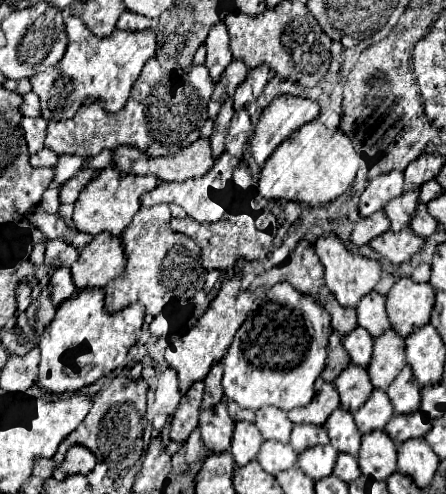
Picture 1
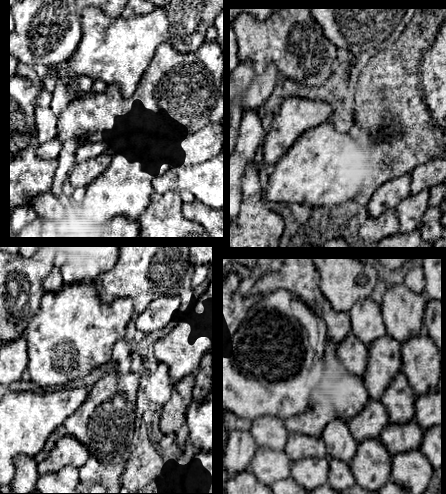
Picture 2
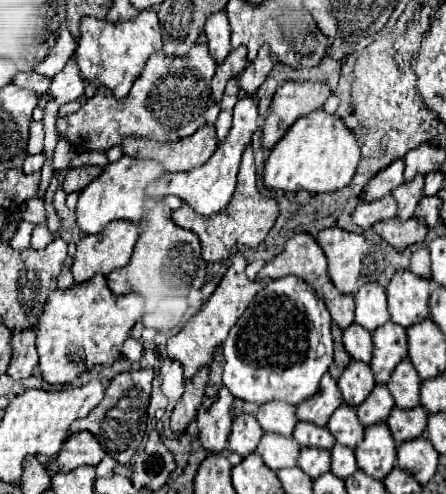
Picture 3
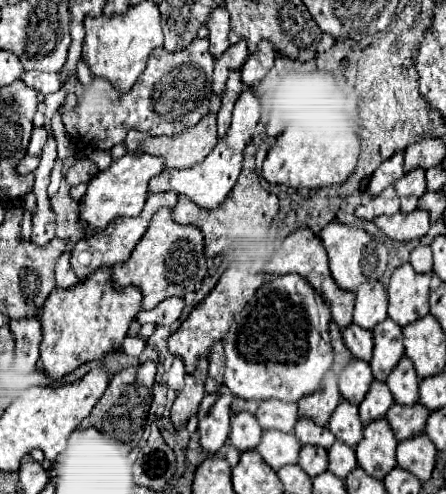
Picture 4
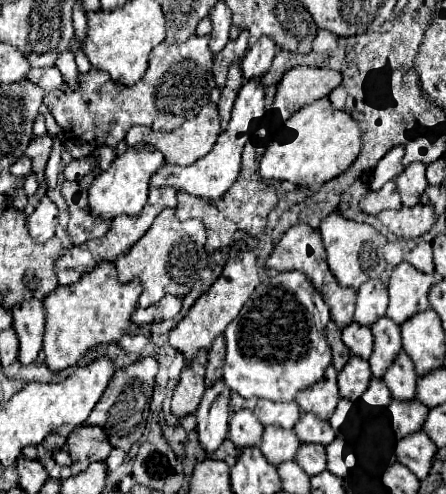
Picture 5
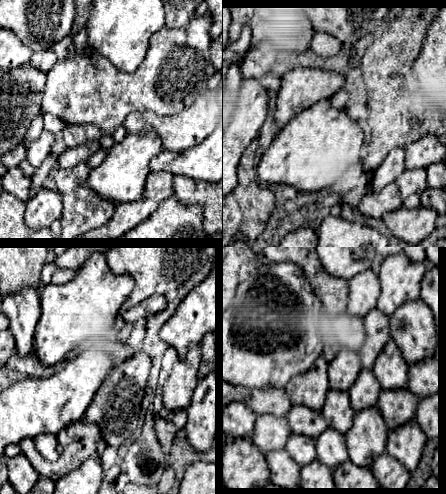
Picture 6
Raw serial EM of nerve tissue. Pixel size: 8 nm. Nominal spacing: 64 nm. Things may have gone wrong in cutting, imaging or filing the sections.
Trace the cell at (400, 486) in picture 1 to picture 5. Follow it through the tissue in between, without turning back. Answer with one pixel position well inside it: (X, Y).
(400, 483)

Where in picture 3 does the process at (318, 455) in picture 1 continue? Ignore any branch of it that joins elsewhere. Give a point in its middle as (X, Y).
(315, 461)

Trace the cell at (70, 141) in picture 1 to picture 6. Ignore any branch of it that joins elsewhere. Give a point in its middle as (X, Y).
(85, 89)

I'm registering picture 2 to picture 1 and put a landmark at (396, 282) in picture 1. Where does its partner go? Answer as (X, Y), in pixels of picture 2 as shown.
(390, 293)

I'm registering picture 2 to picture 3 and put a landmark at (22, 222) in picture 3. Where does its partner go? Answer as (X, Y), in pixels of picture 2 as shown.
(31, 211)

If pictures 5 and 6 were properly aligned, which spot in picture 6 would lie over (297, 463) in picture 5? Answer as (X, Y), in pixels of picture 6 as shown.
(289, 456)

